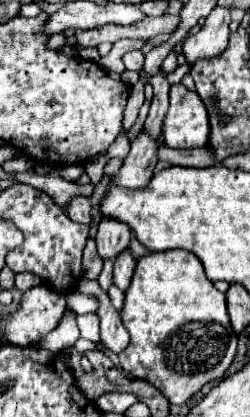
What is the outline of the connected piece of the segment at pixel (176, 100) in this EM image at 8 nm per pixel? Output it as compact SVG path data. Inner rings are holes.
M181 83L171 85L169 111L161 127L163 143L171 149L197 149L197 147L207 145L207 135L209 135L209 119L207 119L207 109L203 101L199 99L199 95L195 91L189 91Z

